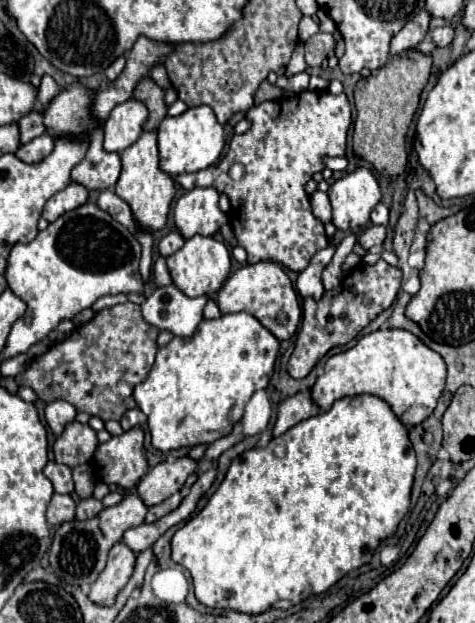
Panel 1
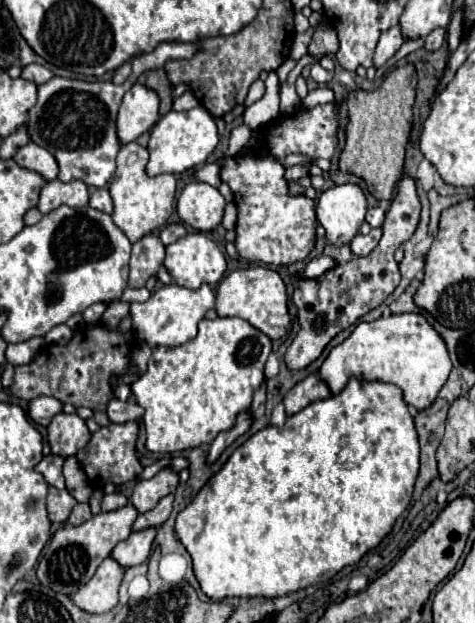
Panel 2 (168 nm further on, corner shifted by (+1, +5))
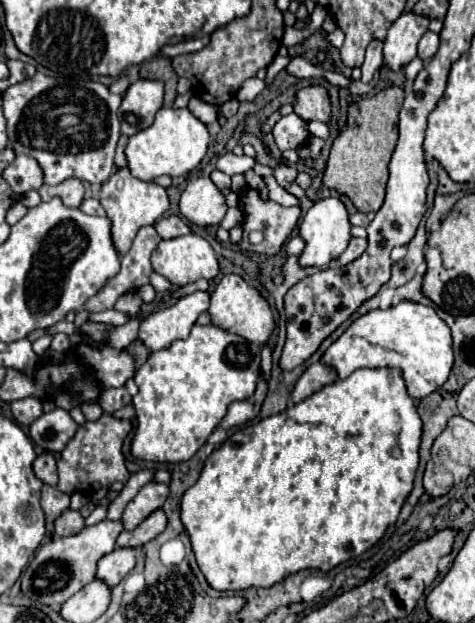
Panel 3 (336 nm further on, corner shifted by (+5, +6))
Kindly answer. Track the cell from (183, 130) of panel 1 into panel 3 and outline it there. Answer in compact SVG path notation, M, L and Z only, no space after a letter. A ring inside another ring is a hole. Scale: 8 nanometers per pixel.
M160 108L150 128L134 134L126 146L128 168L138 180L154 180L158 176L182 176L192 172L204 158L210 144L206 124L202 124L188 108Z

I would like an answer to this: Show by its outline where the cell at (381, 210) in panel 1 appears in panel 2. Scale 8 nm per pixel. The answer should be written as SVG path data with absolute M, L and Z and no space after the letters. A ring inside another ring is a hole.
M380 207L368 209L368 213L366 213L366 223L368 223L370 227L380 227L382 221L384 221L384 211L382 211Z

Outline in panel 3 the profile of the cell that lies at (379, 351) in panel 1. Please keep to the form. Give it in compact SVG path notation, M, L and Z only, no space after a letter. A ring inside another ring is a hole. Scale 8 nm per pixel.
M404 300L388 310L378 308L356 318L324 352L322 362L334 368L340 380L348 378L358 368L398 368L402 370L408 394L412 398L426 398L448 380L454 364L452 336L434 308Z

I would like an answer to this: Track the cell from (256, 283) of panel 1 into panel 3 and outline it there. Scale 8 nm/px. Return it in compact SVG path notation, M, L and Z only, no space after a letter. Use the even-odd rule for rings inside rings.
M238 274L222 276L222 280L218 282L218 286L212 292L208 312L212 316L212 324L216 324L216 326L220 326L220 328L224 328L228 332L236 332L242 338L248 338L250 342L266 344L270 340L270 336L272 336L272 330L274 330L274 314L270 310L268 300L260 294L258 288L250 286Z

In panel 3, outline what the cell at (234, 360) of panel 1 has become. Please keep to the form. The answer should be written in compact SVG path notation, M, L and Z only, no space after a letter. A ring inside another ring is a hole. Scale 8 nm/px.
M194 324L186 340L174 342L168 350L158 350L148 356L134 376L138 394L132 398L136 408L136 434L132 440L132 456L152 462L184 462L190 460L208 436L216 430L226 414L228 404L250 398L260 378L260 346L246 338L232 334L214 324Z

